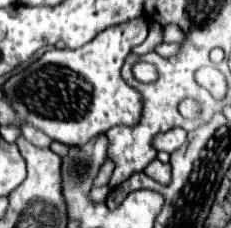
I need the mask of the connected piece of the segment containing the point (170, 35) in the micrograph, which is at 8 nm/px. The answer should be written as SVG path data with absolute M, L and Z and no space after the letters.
M165 26L163 36L165 36L165 42L183 42L185 40L185 34L179 26Z

